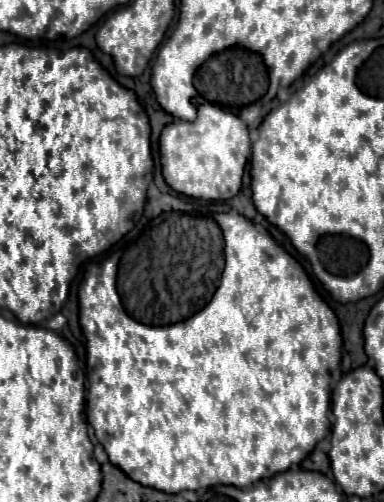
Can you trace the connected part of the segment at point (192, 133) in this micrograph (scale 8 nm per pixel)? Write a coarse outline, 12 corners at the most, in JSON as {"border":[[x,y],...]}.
{"border":[[204,103],[166,125],[162,177],[176,193],[224,201],[240,191],[250,137]]}

